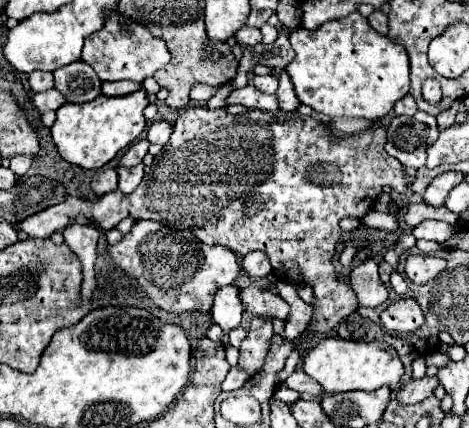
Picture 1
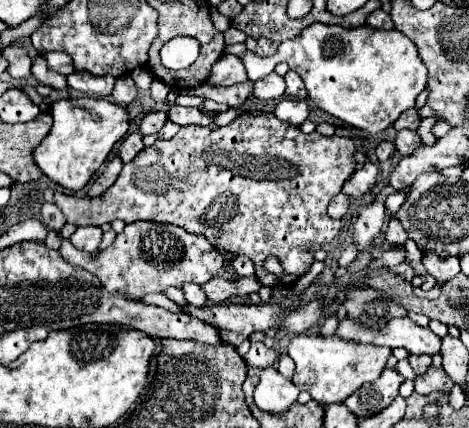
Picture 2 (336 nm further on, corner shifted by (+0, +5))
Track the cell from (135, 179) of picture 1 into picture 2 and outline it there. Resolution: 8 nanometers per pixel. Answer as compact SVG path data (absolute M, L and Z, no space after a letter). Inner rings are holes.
M132 131L132 133L128 133L128 135L122 139L122 145L120 145L118 155L122 157L124 163L128 163L128 161L132 161L142 149L144 149L144 145L142 145L142 133L140 133L140 131Z

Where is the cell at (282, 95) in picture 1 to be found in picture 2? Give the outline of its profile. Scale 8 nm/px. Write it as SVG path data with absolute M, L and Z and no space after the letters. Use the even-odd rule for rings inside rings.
M288 71L284 75L284 79L286 79L286 95L290 99L306 99L306 89L304 89L304 83L300 81L298 73Z

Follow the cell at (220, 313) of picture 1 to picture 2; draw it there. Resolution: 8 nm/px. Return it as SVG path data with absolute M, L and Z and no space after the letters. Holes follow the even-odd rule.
M188 283L188 285L182 285L182 291L184 291L184 297L190 305L196 305L196 307L204 307L206 305L206 295L202 293L202 289L194 283Z

